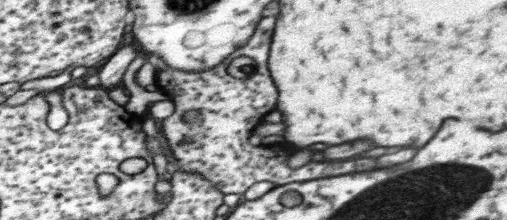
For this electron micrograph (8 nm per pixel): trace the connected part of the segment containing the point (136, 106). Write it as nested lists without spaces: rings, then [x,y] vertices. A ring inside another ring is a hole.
[[[140,55],[140,57],[136,57],[136,59],[128,65],[126,75],[124,75],[124,79],[122,79],[123,87],[128,91],[130,97],[130,99],[128,99],[128,103],[123,106],[124,110],[126,111],[126,109],[128,109],[128,113],[132,113],[132,115],[136,115],[139,118],[146,113],[150,104],[162,100],[173,101],[172,96],[168,95],[164,91],[146,91],[144,88],[135,83],[134,77],[138,70],[145,64],[144,62],[145,60],[142,58],[142,55]]]

